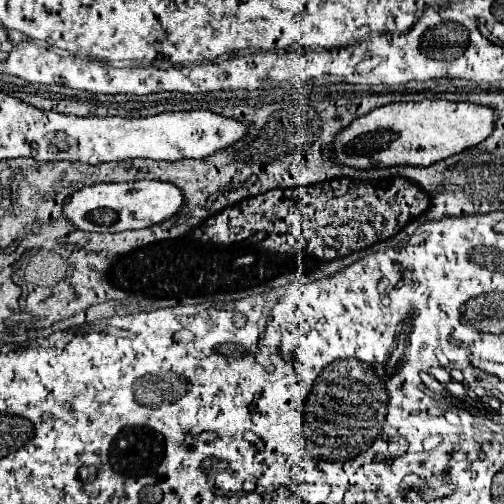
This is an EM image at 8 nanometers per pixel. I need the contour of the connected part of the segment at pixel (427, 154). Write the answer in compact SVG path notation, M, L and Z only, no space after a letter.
M450 100L394 102L356 118L334 140L336 160L344 166L430 166L484 142L496 126L496 112L488 106Z

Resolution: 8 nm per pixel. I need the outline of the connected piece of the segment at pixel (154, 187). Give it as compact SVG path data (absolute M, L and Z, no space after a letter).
M138 180L120 184L94 184L78 190L64 204L64 216L84 232L122 232L160 224L184 206L184 194L178 186L158 180Z

